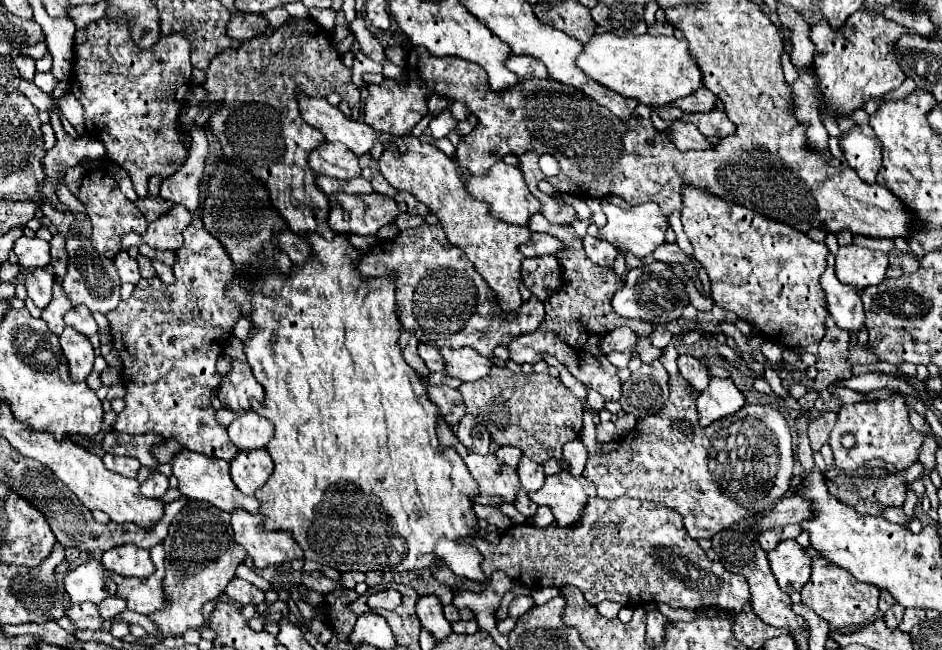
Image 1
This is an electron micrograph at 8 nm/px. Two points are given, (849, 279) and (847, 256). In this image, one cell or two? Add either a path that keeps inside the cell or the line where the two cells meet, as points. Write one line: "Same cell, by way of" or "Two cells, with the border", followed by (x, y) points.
Same cell, by way of (849, 266)

